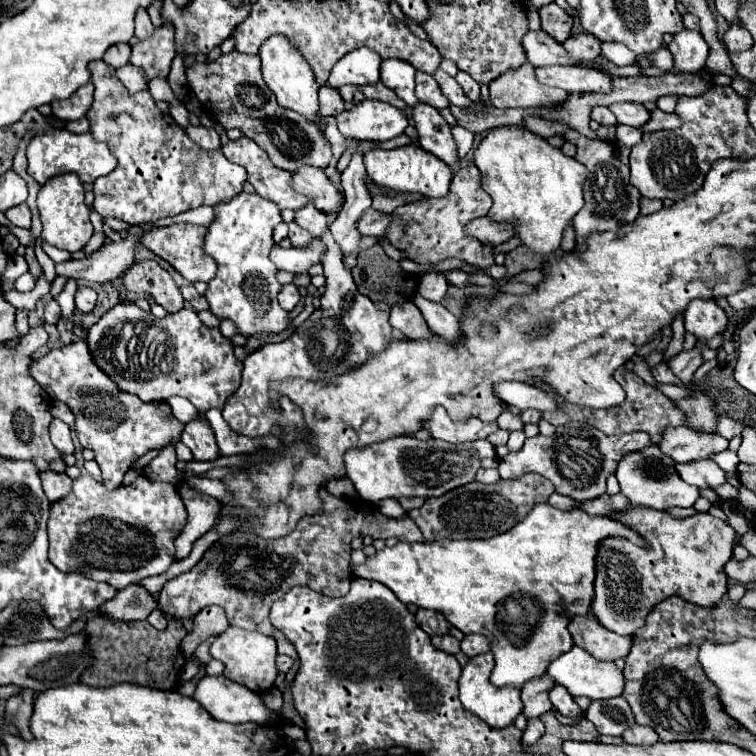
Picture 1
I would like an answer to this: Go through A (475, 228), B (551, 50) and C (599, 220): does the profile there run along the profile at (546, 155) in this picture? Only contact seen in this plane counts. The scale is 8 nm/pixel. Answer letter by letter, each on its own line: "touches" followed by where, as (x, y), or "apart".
A: touches (501, 223)
B: apart
C: touches (582, 186)

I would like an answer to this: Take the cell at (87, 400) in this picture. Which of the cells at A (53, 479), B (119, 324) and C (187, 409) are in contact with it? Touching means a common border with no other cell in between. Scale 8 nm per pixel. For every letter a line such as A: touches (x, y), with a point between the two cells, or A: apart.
A: apart
B: touches (114, 382)
C: touches (172, 413)

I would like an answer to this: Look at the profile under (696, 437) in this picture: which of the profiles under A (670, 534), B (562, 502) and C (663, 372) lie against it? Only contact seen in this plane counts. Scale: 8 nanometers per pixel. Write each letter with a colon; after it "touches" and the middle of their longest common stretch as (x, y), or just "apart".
A: apart
B: apart
C: apart

